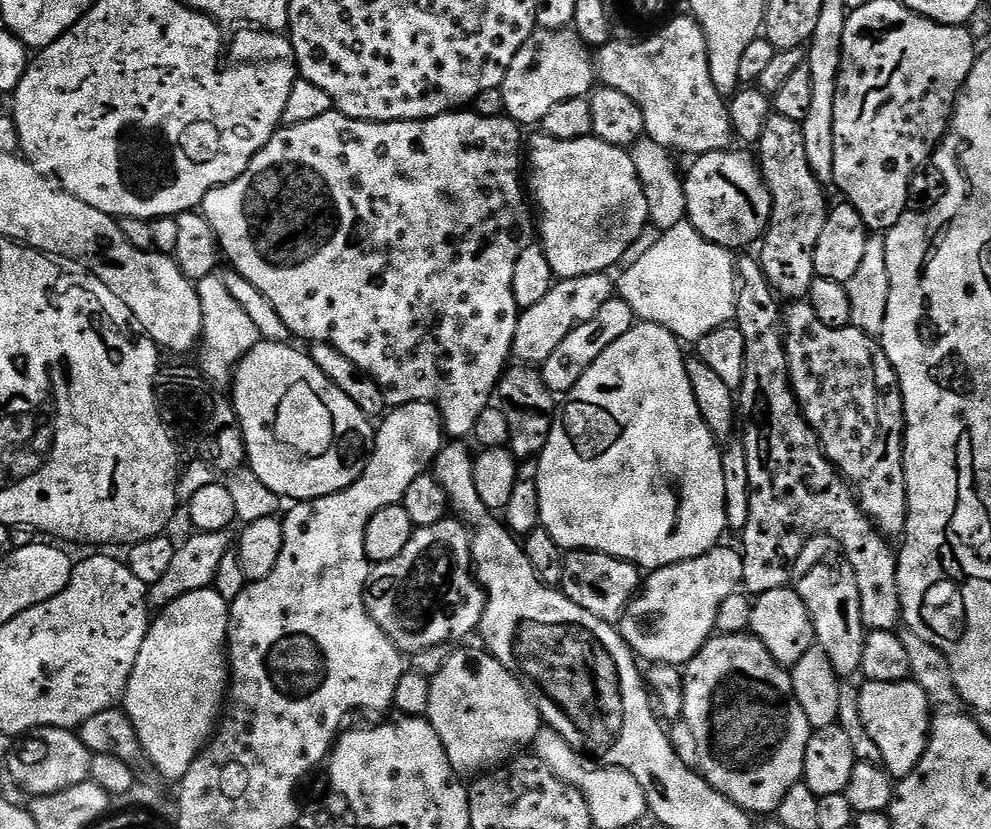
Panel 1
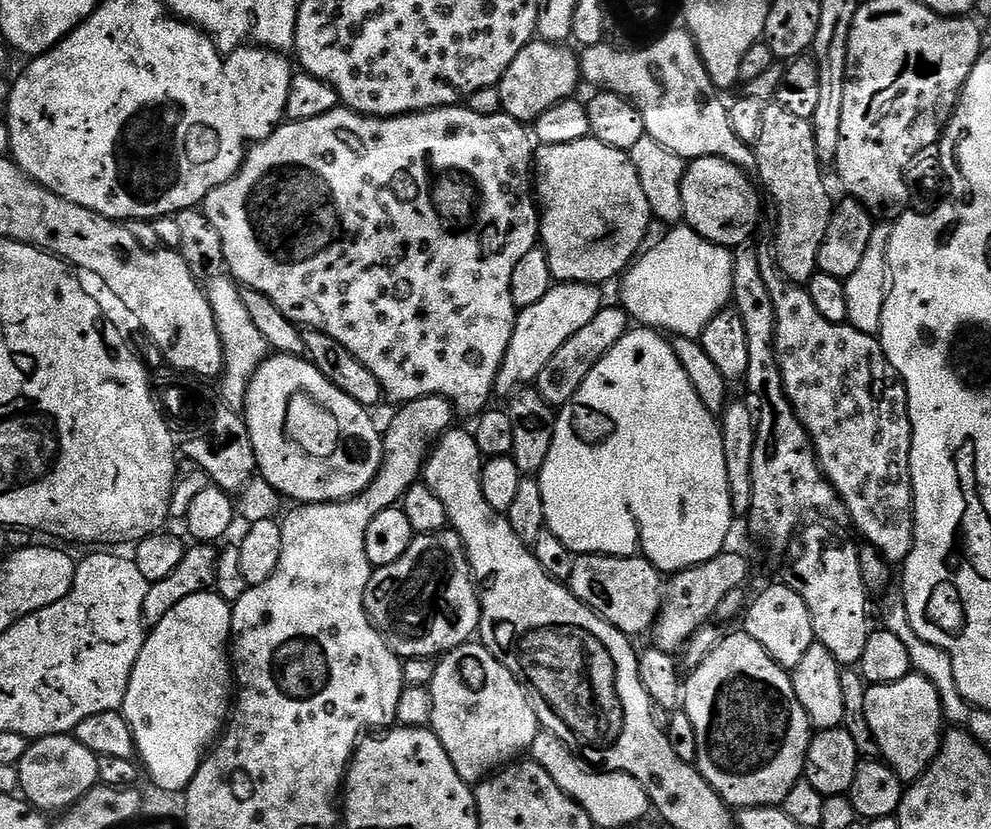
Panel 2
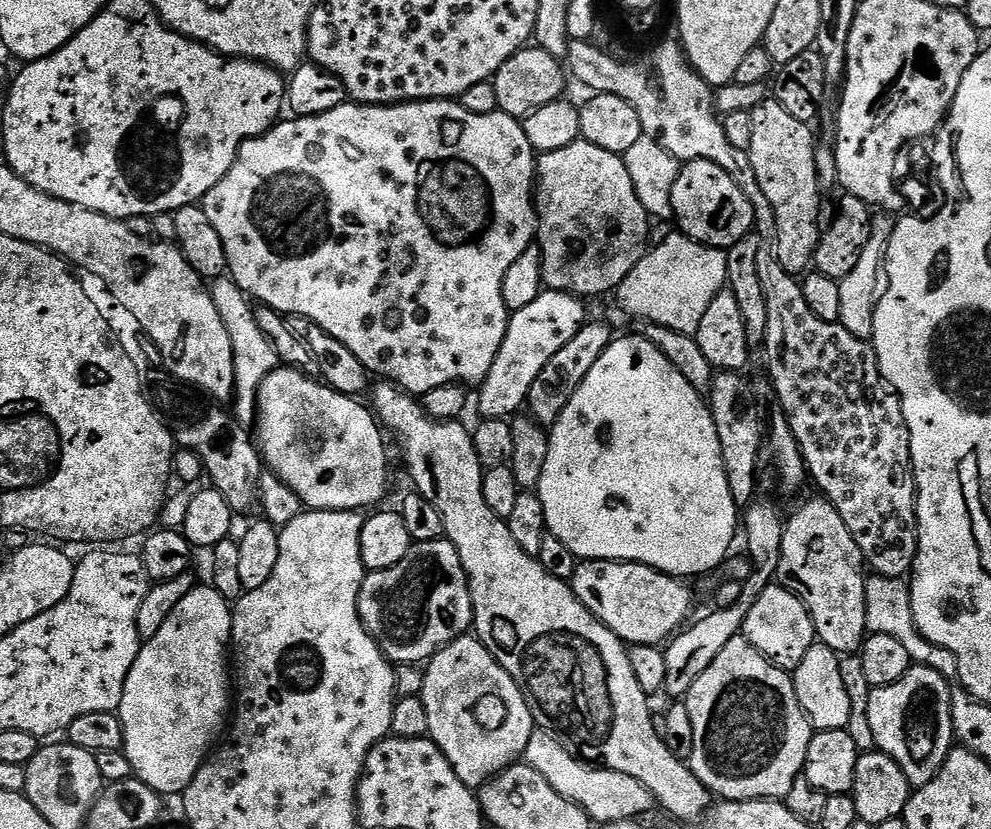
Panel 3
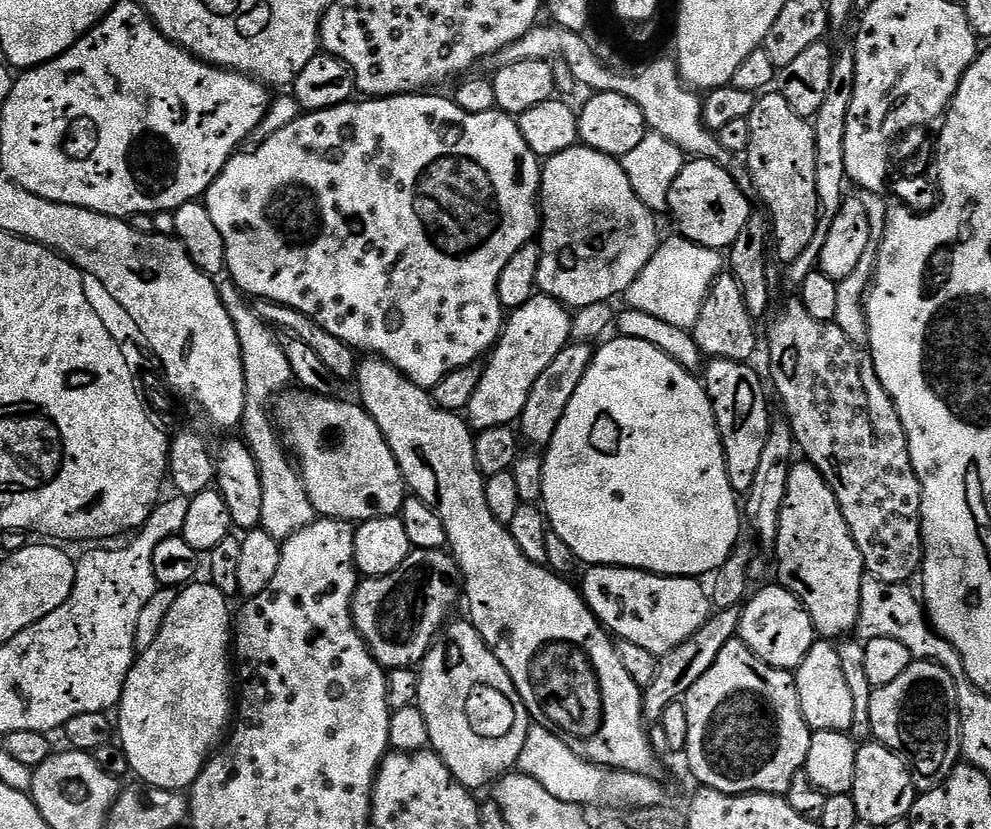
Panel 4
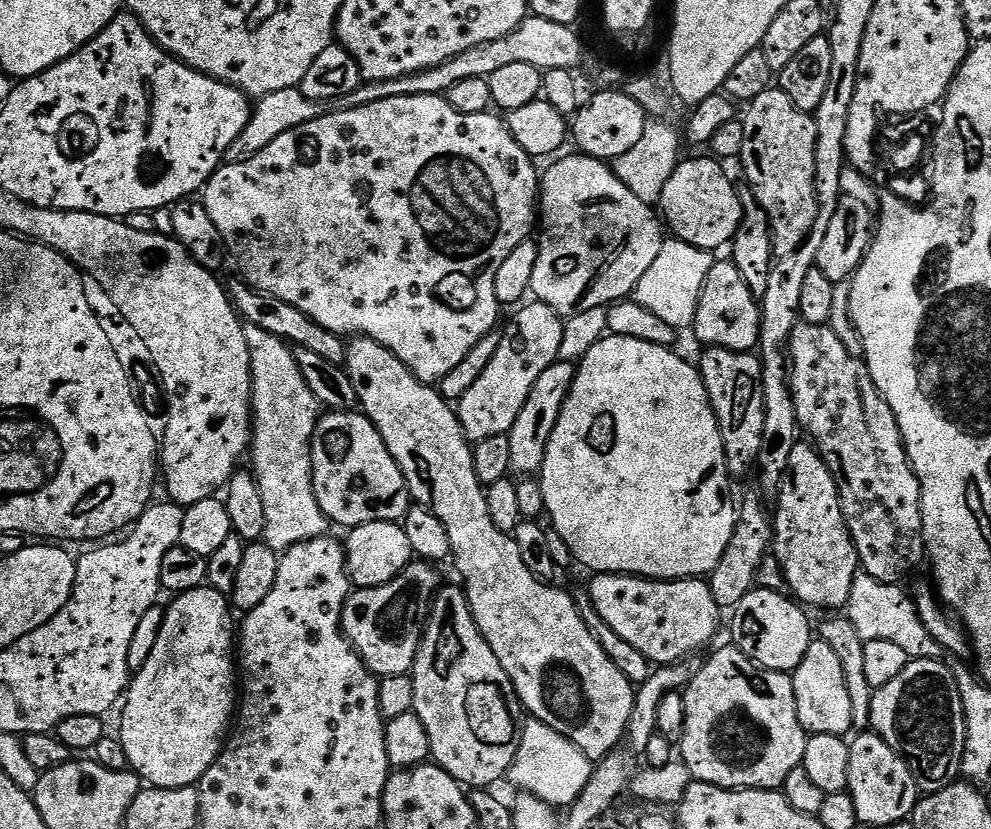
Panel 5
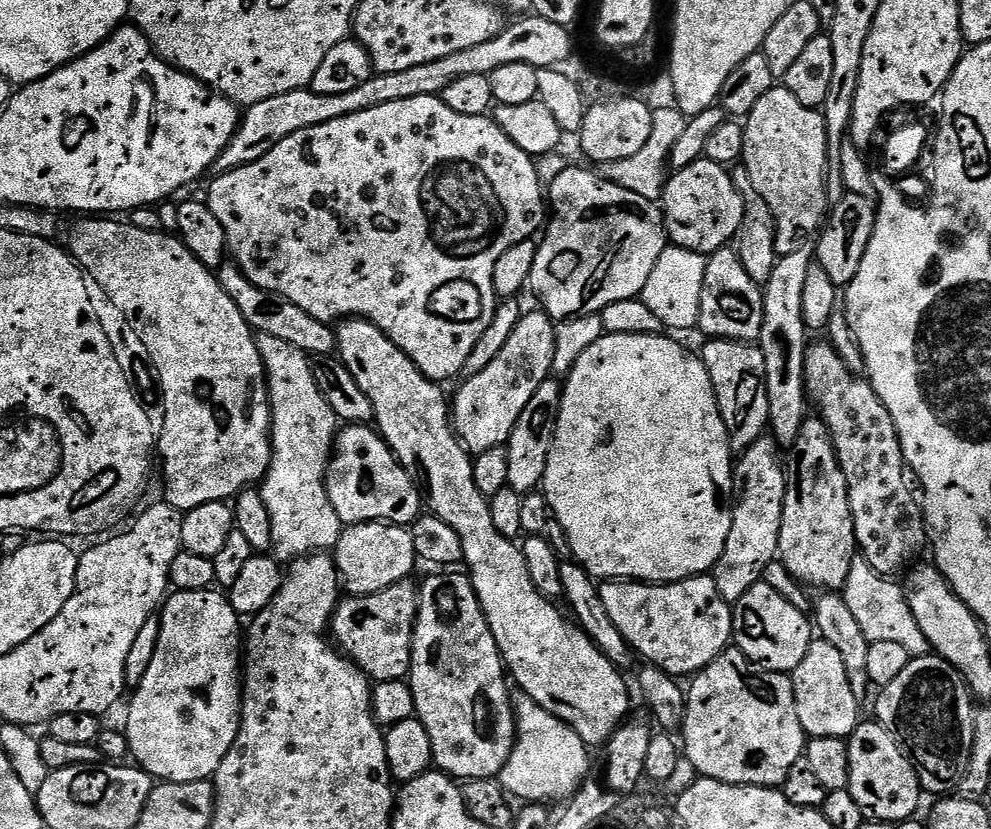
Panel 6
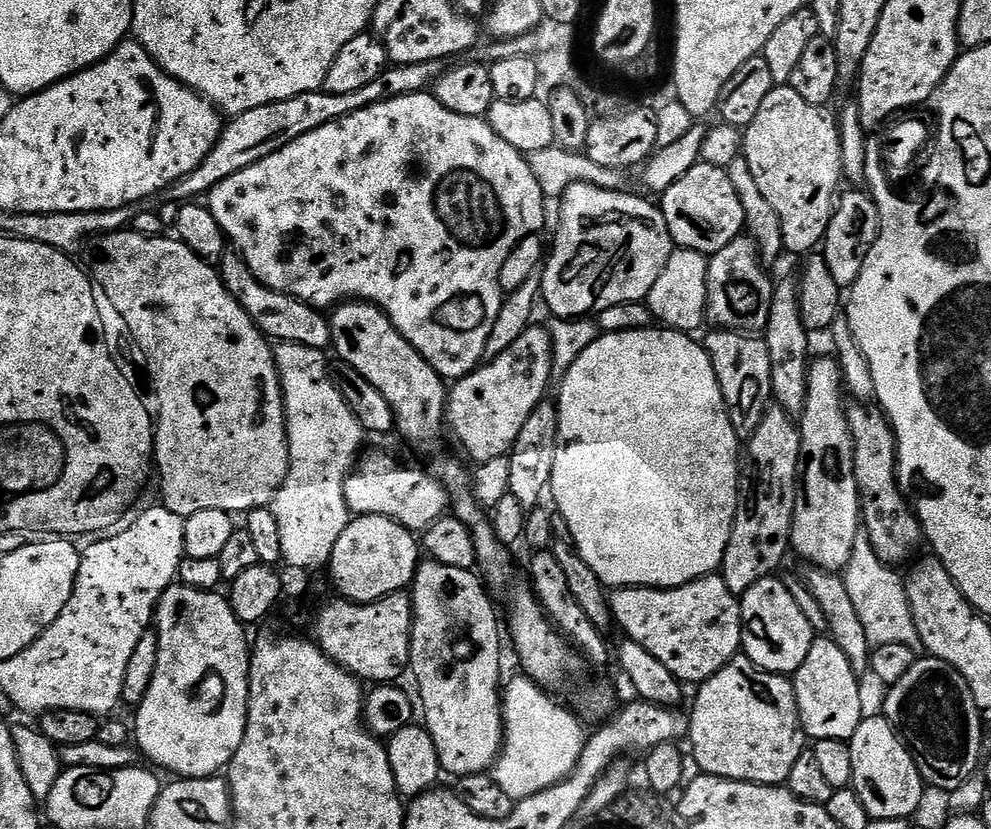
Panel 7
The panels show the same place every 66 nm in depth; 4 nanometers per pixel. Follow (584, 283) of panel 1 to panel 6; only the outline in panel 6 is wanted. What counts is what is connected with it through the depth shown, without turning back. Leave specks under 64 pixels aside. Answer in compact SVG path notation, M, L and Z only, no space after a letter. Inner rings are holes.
M543 310L525 311L514 334L502 346L502 354L482 370L482 374L467 377L456 396L456 404L451 405L450 416L454 421L454 431L460 443L469 453L479 454L507 445L515 424L527 409L535 391L544 380L553 375L552 363L556 349L557 325Z

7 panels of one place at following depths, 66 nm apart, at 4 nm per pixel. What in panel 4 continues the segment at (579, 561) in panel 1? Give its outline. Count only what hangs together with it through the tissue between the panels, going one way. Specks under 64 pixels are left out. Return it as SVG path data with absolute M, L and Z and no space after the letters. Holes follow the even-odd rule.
M601 564L587 569L582 595L588 609L613 637L650 650L657 658L667 655L698 634L713 615L709 589L690 576L659 576L640 568L618 568Z

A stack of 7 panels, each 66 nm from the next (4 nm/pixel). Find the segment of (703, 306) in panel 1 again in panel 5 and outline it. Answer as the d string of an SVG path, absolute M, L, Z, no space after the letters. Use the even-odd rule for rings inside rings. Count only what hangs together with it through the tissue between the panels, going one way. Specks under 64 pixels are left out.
M669 239L662 246L658 258L654 258L654 266L650 266L650 270L646 270L642 278L638 289L639 303L649 308L658 318L665 320L669 326L676 326L683 320L691 321L702 285L710 272L708 256L707 251L695 248L693 244L687 244L682 239Z

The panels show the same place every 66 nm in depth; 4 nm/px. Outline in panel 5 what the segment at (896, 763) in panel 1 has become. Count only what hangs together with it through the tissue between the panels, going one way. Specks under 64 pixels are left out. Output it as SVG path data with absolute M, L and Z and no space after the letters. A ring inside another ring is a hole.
M909 659L906 670L894 678L894 682L886 682L886 686L875 689L872 694L872 705L870 706L870 728L871 731L877 732L879 736L892 748L895 748L909 764L912 765L920 781L918 784L919 791L924 794L931 794L942 790L946 786L957 783L961 779L961 768L963 766L963 756L967 750L967 734L970 731L970 716L966 711L964 713L964 696L960 693L960 684L956 681L956 676L943 664L943 659Z

